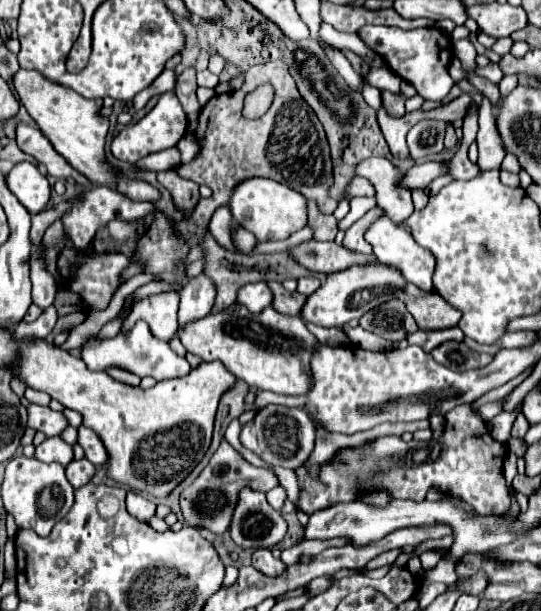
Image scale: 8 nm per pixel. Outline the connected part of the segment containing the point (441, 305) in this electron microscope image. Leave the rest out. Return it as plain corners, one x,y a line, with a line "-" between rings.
413,284
405,286
403,302
421,330
443,330
457,326
461,320
461,312
437,292
423,292

